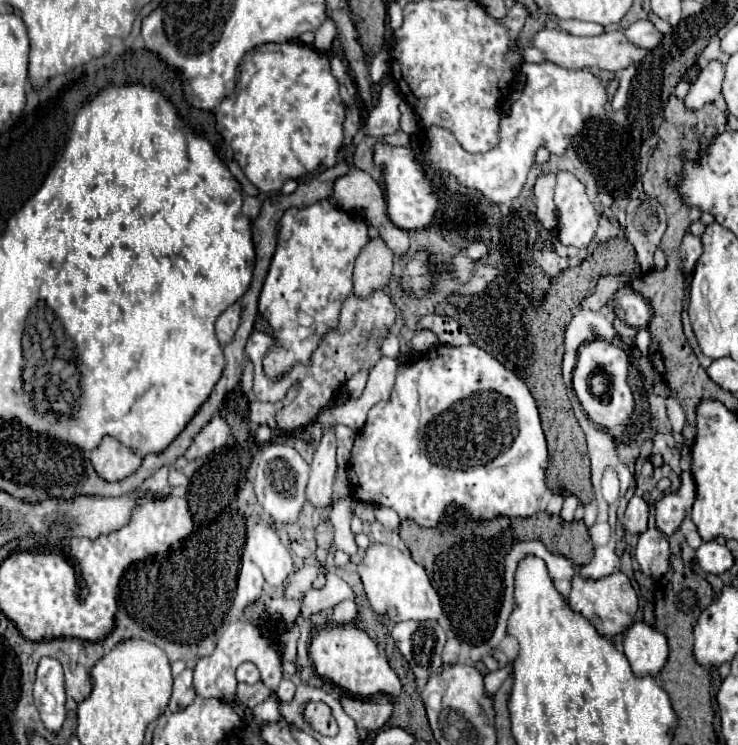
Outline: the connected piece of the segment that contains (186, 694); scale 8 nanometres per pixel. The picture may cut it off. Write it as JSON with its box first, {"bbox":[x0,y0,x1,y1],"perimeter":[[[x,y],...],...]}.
{"bbox":[168,669,194,711],"perimeter":[[[184,669],[176,679],[172,687],[172,697],[168,703],[170,711],[180,711],[188,707],[194,701],[194,689],[192,689],[192,669]]]}

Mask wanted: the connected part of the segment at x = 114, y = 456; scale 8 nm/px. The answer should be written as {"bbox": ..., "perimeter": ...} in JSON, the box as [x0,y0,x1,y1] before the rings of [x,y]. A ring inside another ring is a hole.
{"bbox":[90,437,142,481],"perimeter":[[[104,437],[100,445],[92,451],[90,461],[96,473],[106,481],[120,481],[132,475],[142,463],[140,455],[136,455],[114,437]]]}

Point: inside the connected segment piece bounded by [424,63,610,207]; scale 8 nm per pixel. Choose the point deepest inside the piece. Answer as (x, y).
(556, 103)

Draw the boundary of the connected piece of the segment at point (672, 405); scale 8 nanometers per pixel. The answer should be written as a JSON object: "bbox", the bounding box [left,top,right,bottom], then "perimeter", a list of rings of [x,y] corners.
{"bbox":[666,397,686,433],"perimeter":[[[668,397],[668,399],[666,399],[666,407],[668,407],[670,421],[672,421],[672,429],[674,429],[676,433],[682,433],[682,429],[684,429],[684,425],[686,425],[686,417],[684,417],[682,407],[680,407],[680,405],[678,405],[678,401],[676,401],[676,399],[672,399],[672,397]]]}

